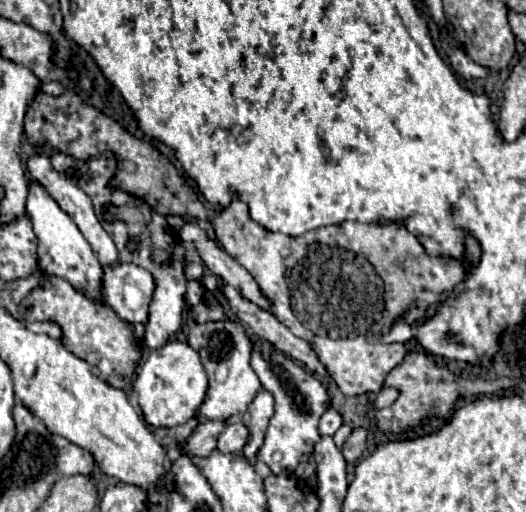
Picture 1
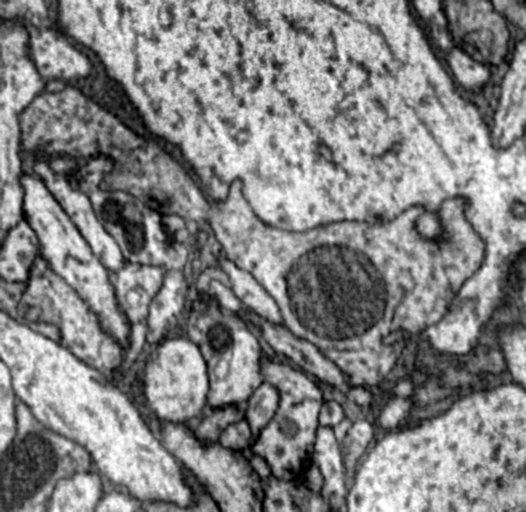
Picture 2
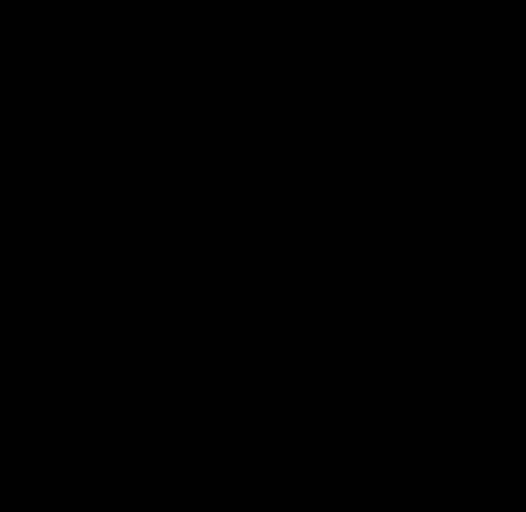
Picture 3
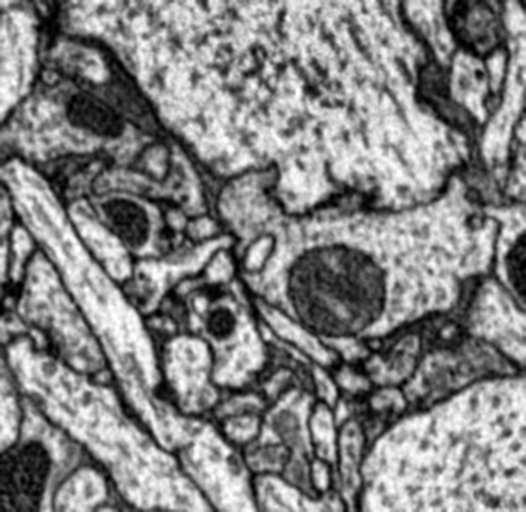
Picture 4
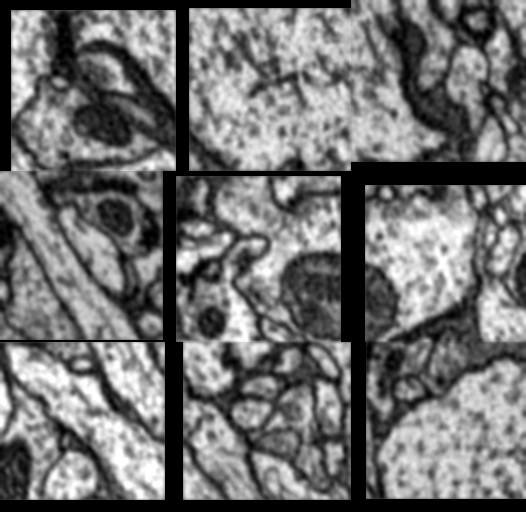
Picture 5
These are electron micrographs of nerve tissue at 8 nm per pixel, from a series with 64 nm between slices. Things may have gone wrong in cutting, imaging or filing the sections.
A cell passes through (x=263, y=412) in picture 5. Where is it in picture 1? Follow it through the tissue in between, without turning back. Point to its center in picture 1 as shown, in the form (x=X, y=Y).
(x=232, y=441)

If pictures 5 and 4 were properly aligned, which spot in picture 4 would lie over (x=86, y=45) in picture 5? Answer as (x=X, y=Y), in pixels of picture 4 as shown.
(x=75, y=36)

